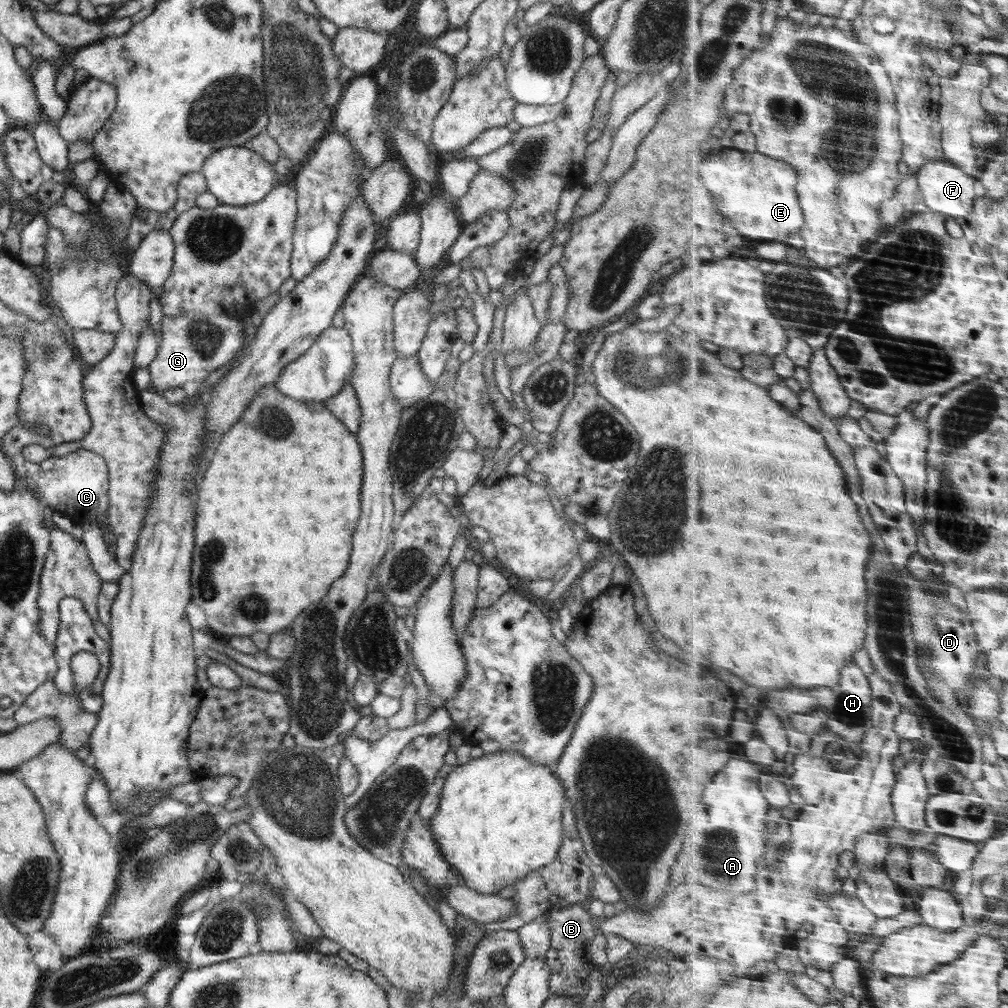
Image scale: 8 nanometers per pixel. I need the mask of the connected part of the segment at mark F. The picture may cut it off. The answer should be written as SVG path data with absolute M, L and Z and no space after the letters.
M945 159L930 162L918 173L921 183L922 201L932 210L952 217L967 217L974 212L977 204L976 184L978 176L968 175L957 164Z

